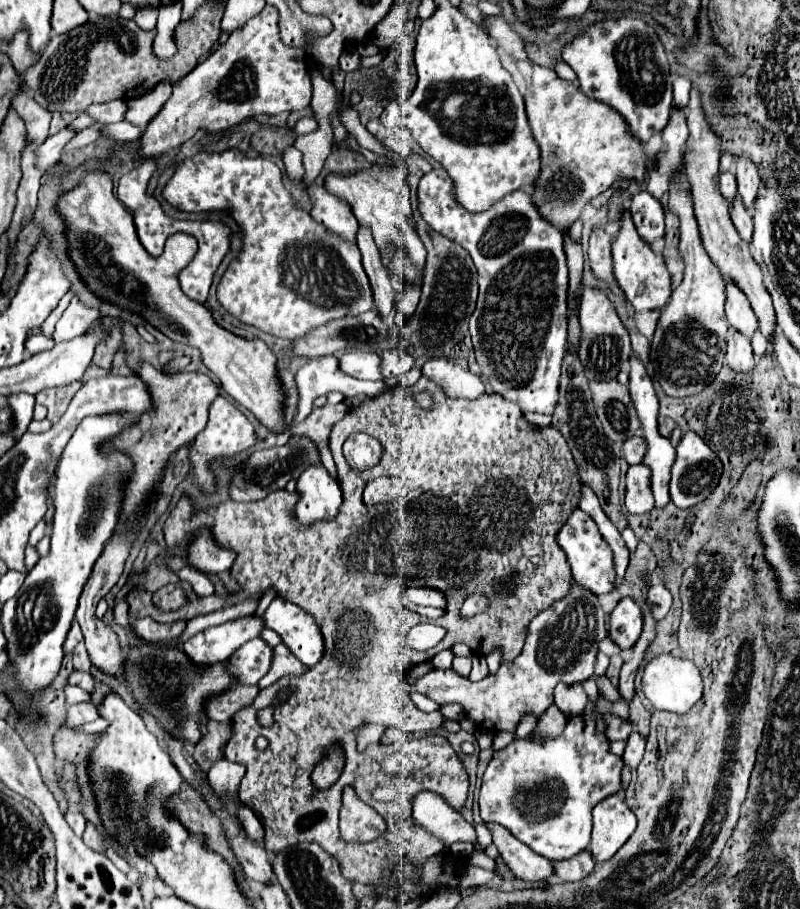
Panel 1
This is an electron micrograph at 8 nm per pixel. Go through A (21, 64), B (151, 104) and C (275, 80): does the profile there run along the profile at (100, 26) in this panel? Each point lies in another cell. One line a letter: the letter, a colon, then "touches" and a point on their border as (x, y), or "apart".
A: touches (33, 63)
B: touches (145, 93)
C: touches (196, 66)

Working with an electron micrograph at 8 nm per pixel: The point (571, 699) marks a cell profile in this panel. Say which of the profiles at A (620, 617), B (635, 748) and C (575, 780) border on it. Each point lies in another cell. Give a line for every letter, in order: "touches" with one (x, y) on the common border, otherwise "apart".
A: apart
B: apart
C: touches (575, 716)

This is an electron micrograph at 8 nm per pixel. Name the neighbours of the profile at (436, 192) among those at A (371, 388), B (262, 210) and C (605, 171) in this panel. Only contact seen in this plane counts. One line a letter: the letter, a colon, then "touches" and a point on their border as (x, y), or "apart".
A: apart
B: apart
C: touches (541, 213)

